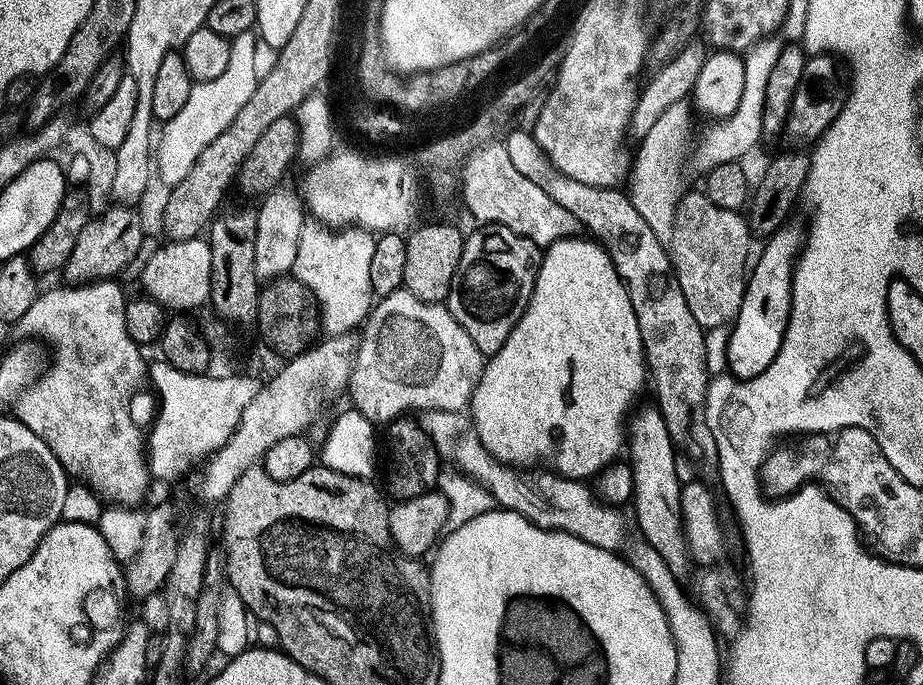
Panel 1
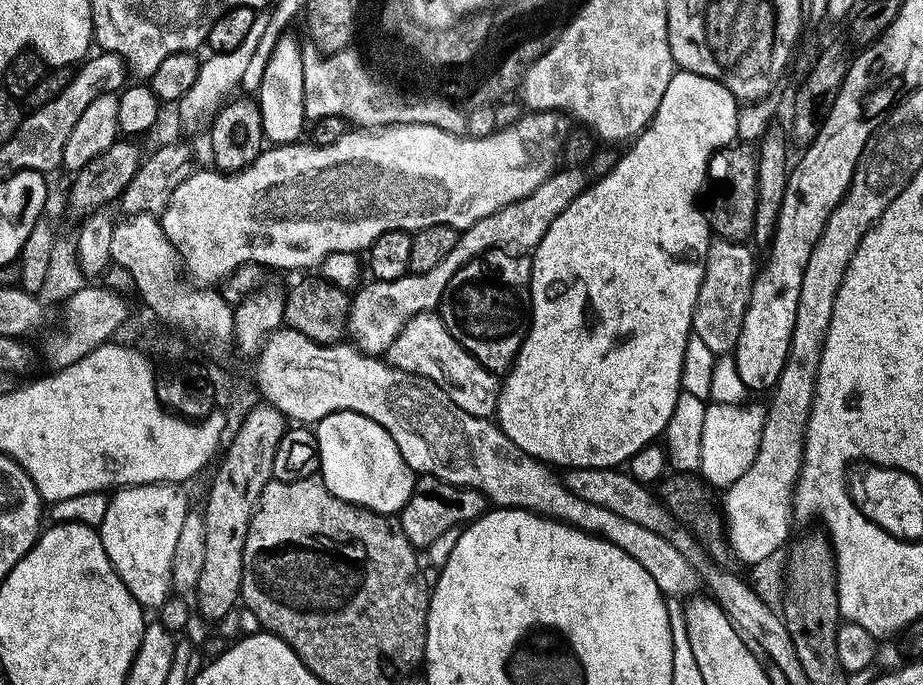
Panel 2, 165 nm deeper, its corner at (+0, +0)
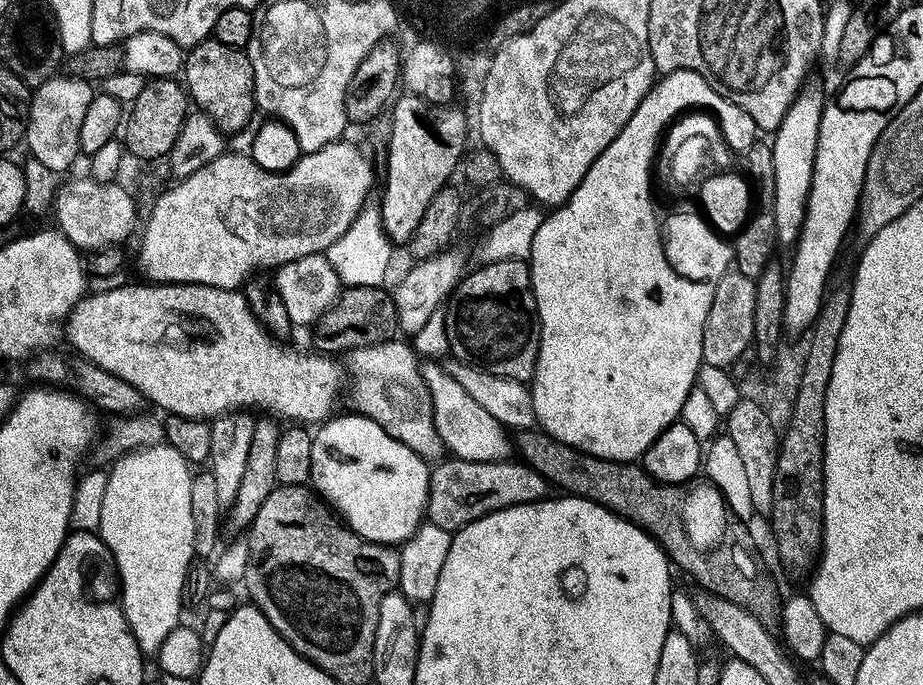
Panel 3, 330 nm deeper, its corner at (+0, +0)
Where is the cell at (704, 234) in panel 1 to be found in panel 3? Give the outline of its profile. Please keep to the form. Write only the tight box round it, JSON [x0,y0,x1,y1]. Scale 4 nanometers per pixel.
[702,270,756,369]

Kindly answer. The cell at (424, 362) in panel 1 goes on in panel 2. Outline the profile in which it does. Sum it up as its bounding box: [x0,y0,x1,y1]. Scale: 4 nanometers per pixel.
[386,311,501,418]

